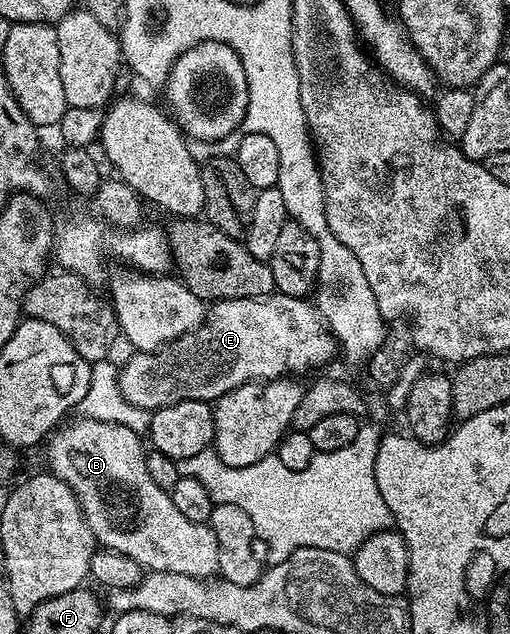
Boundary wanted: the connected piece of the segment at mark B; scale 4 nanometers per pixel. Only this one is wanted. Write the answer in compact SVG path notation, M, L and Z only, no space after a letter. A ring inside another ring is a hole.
M82 416L76 422L60 425L46 439L47 462L50 473L55 474L77 496L81 512L100 547L137 560L144 571L181 572L181 576L214 579L219 572L219 549L217 536L213 536L210 525L188 520L173 504L170 493L153 484L149 468L145 468L147 450L145 442L138 438L119 420L106 422L90 416Z

